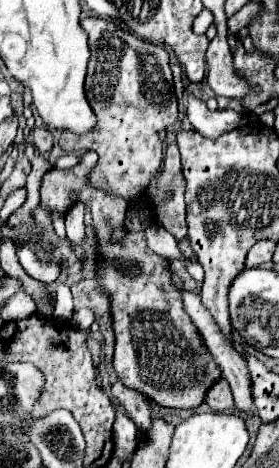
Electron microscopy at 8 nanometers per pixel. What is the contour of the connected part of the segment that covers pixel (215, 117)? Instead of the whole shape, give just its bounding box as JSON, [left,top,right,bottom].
[187,96,245,138]

